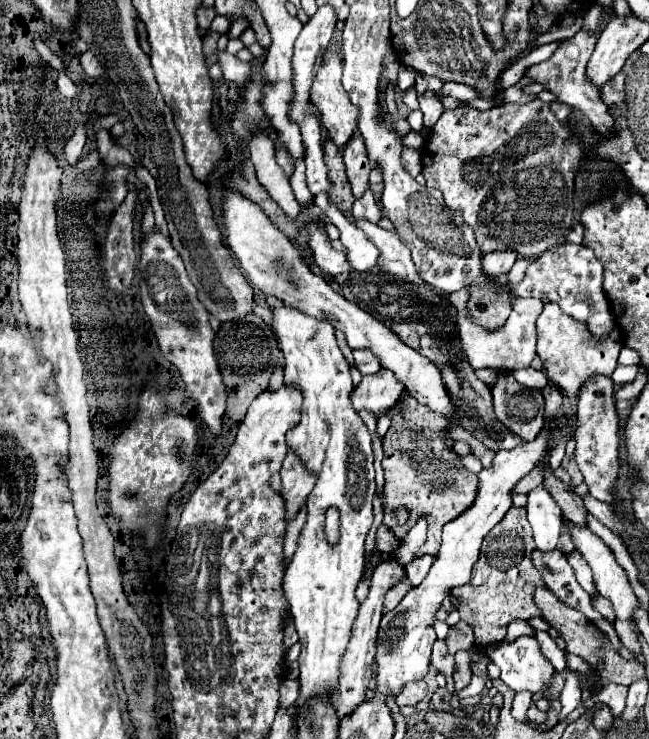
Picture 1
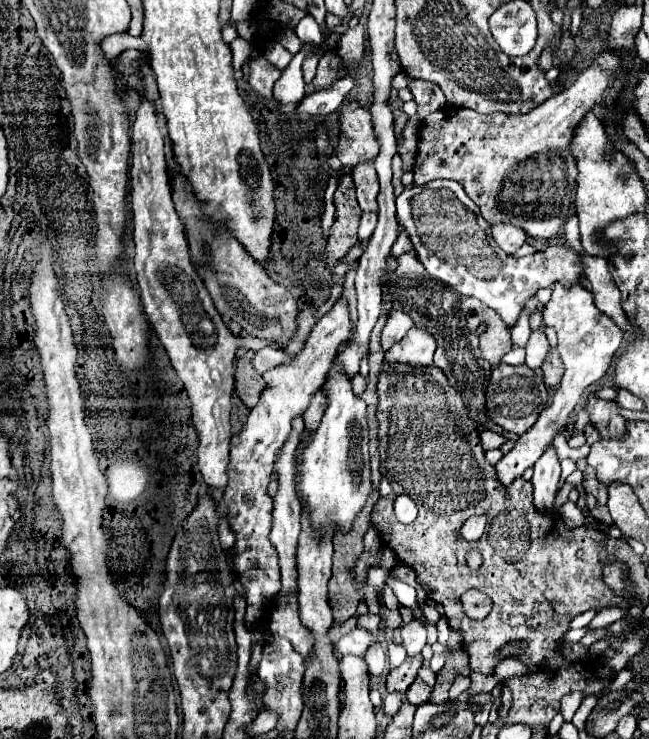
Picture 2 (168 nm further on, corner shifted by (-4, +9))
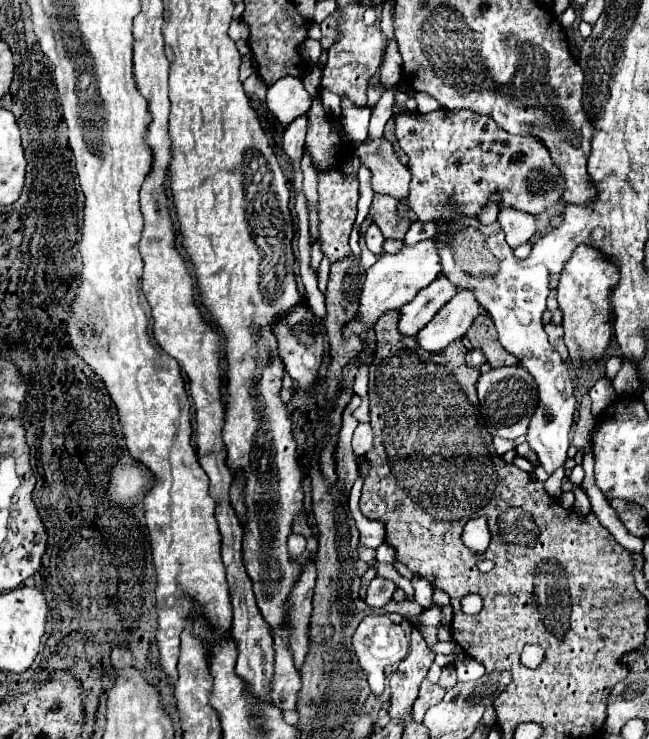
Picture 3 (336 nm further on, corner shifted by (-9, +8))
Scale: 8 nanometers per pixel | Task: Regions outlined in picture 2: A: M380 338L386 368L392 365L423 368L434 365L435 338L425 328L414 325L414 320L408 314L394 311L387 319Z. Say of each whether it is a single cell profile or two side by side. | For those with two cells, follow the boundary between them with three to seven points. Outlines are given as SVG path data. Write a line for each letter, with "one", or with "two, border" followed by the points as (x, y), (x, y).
A: two, border (413, 324), (399, 341), (396, 341), (385, 351)

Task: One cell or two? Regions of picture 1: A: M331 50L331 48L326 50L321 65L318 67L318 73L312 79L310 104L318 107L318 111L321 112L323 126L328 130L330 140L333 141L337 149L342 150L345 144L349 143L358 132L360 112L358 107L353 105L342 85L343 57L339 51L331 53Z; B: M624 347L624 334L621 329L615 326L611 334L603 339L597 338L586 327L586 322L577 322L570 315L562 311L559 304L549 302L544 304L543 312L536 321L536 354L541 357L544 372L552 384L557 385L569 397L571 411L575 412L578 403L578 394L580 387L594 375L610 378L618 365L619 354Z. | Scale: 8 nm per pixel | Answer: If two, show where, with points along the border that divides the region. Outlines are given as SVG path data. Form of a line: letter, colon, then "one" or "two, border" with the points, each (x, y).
A: one
B: one

